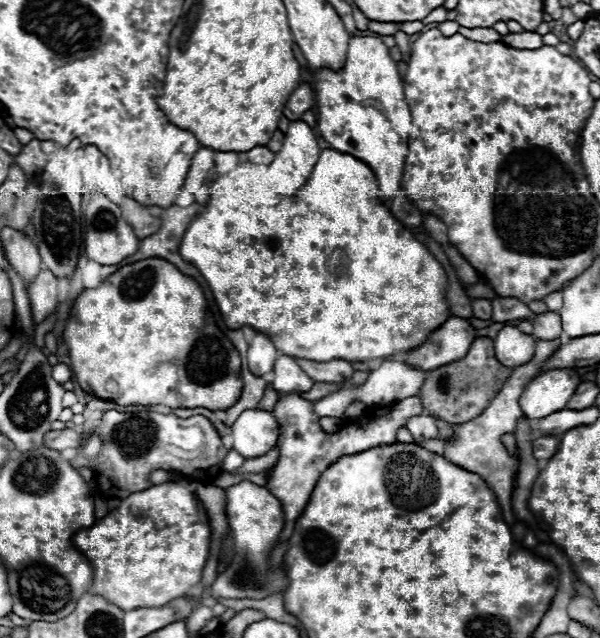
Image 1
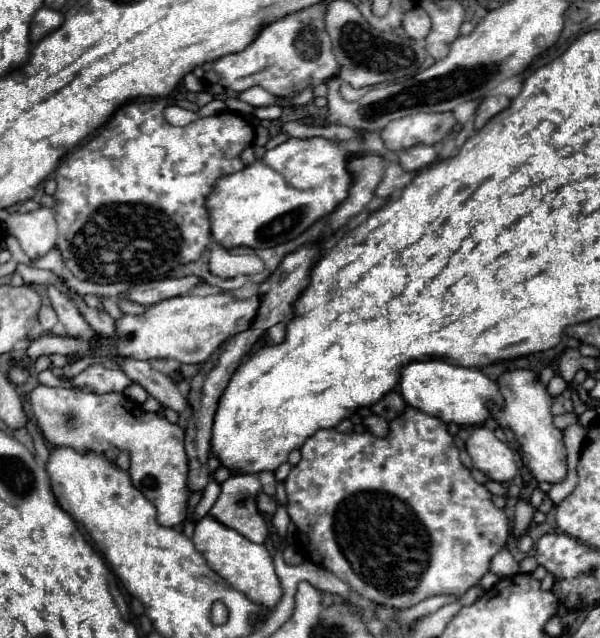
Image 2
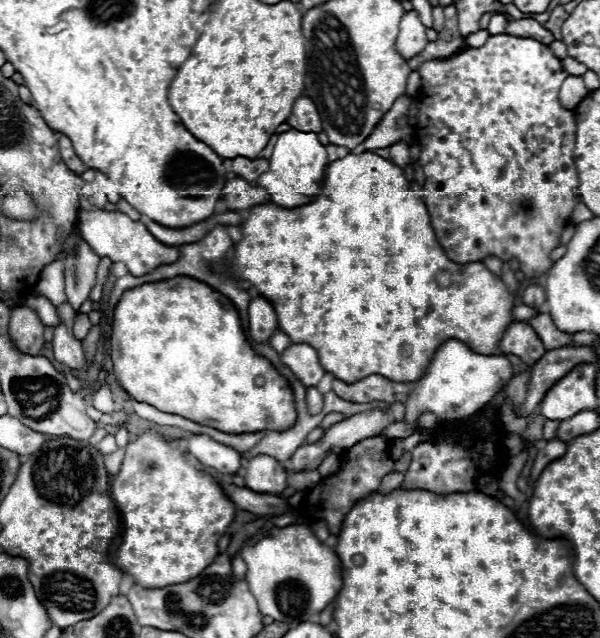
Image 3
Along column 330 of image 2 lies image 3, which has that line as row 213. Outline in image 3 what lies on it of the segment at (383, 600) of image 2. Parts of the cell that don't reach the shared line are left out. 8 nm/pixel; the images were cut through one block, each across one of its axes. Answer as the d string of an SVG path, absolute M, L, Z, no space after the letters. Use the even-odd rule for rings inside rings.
M496 34L480 48L428 60L418 72L422 88L414 128L426 176L426 206L446 256L456 264L482 262L488 256L504 262L516 258L528 280L546 274L554 266L550 252L560 246L562 230L580 202L574 168L574 110L566 110L558 100L560 86L568 78L562 60L534 38Z

